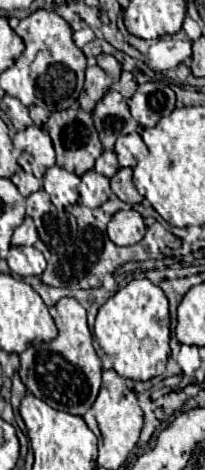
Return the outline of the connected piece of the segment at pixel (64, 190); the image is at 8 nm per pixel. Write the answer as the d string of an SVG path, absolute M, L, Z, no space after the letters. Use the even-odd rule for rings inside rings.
M52 166L44 176L44 190L58 210L64 210L68 204L78 202L78 184L80 178L60 166Z

